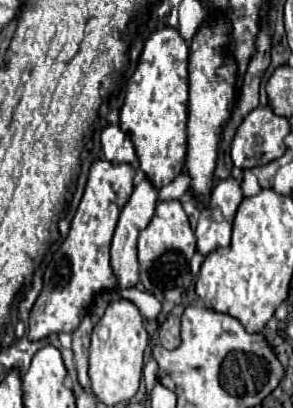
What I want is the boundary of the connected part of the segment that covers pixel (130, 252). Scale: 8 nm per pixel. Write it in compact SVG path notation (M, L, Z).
M143 179L131 193L129 201L125 203L125 207L121 209L121 215L119 215L119 223L117 223L117 229L113 233L113 241L111 241L111 269L113 269L113 275L117 277L117 287L119 289L127 289L127 287L135 287L137 281L139 281L139 261L137 261L137 237L139 237L139 231L145 229L155 213L155 207L157 207L157 189L147 181Z

